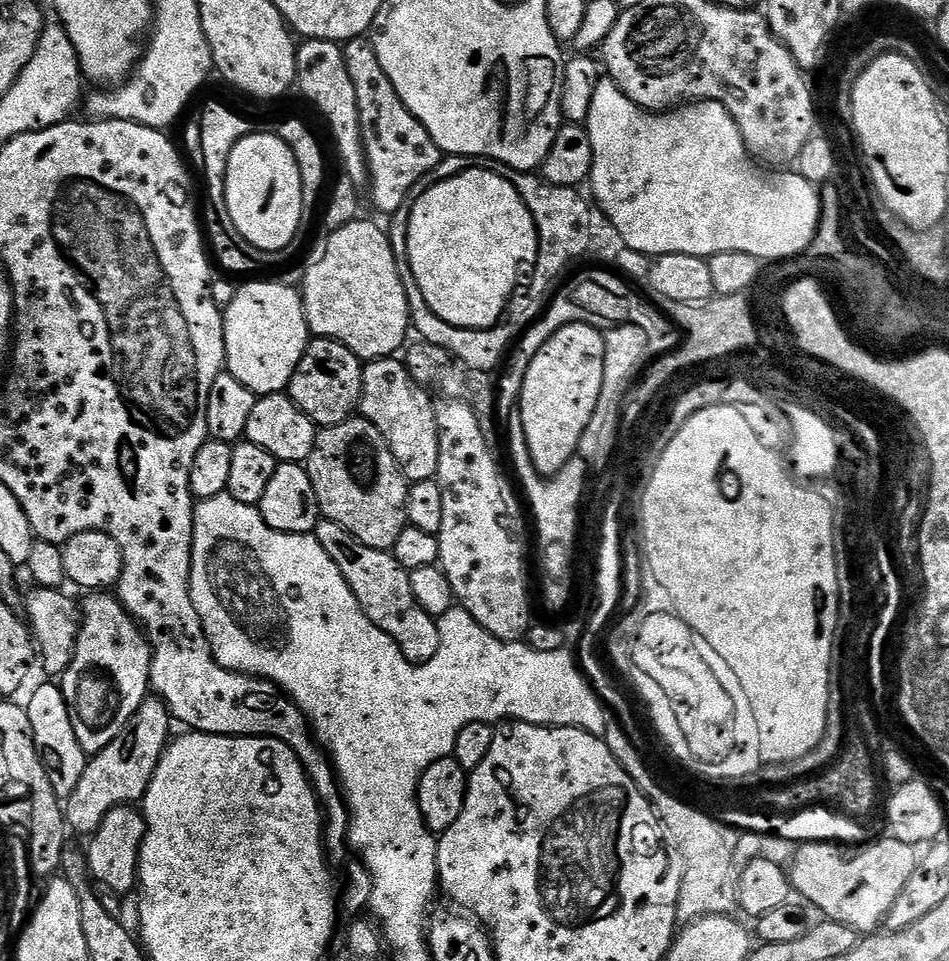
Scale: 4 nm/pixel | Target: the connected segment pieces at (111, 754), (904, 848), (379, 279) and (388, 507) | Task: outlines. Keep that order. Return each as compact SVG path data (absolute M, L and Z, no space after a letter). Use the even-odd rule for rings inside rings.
M146 698L142 701L126 726L116 735L114 742L110 742L110 746L89 759L82 778L78 778L74 794L66 798L67 827L71 831L73 828L74 831L81 832L84 838L91 837L110 810L143 801L158 762L164 757L164 749L170 743L172 728L174 729L174 721L163 700Z
M887 838L870 844L842 859L837 845L804 842L792 856L792 868L787 869L795 895L797 892L802 899L809 900L823 919L842 922L842 926L850 926L857 934L875 933L883 925L894 898L902 894L902 886L914 874L918 859L917 849L906 842Z
M357 218L342 226L337 232L327 233L328 241L320 257L304 272L304 313L309 333L313 337L337 340L346 346L360 361L387 360L405 347L404 339L410 336L410 317L406 290L402 290L402 278L398 278L398 266L394 262L394 250L388 241L388 233L372 220Z
M349 418L329 428L320 428L306 467L323 519L342 526L355 540L374 550L386 552L398 542L398 534L408 524L406 498L410 484L404 479L390 446L386 446L386 438L378 434L378 426L363 418Z

